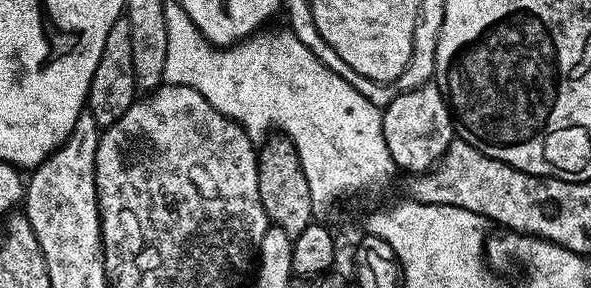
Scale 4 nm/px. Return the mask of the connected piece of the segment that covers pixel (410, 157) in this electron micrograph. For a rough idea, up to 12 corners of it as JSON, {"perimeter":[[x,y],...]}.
{"perimeter":[[435,82],[383,109],[397,169],[432,167],[454,138]]}

